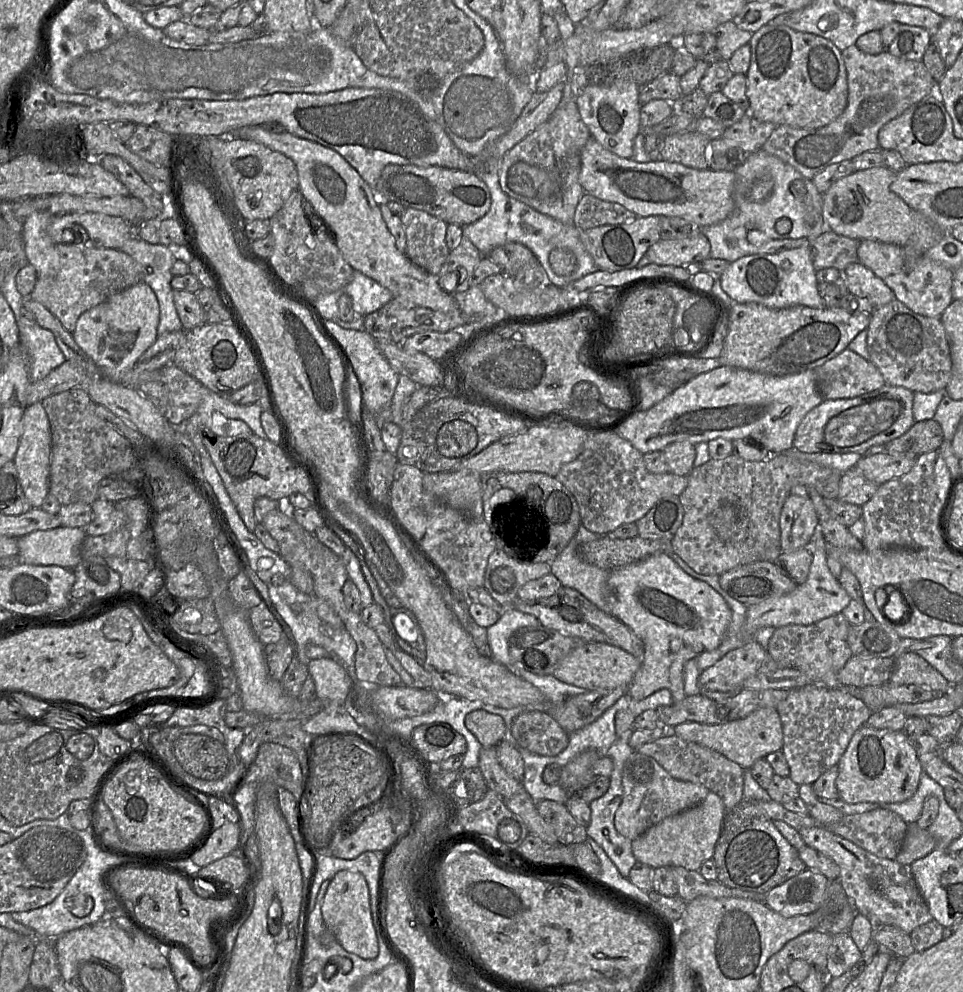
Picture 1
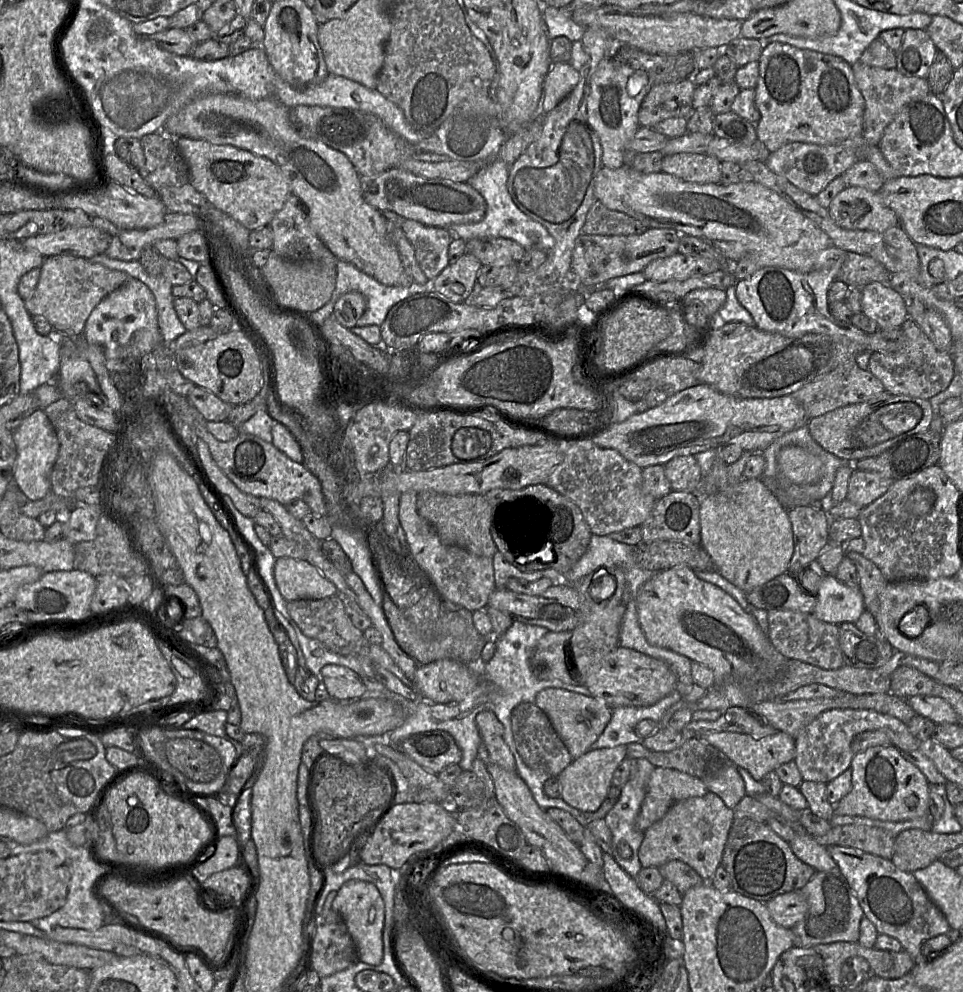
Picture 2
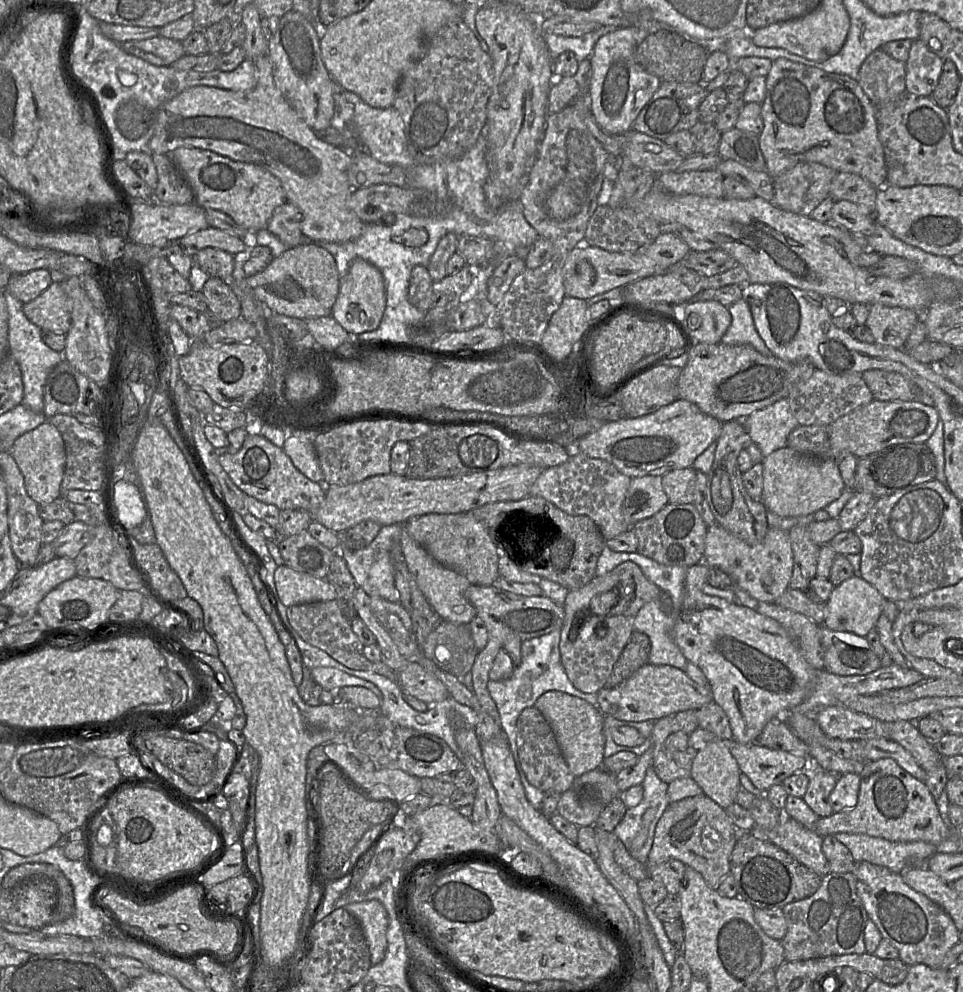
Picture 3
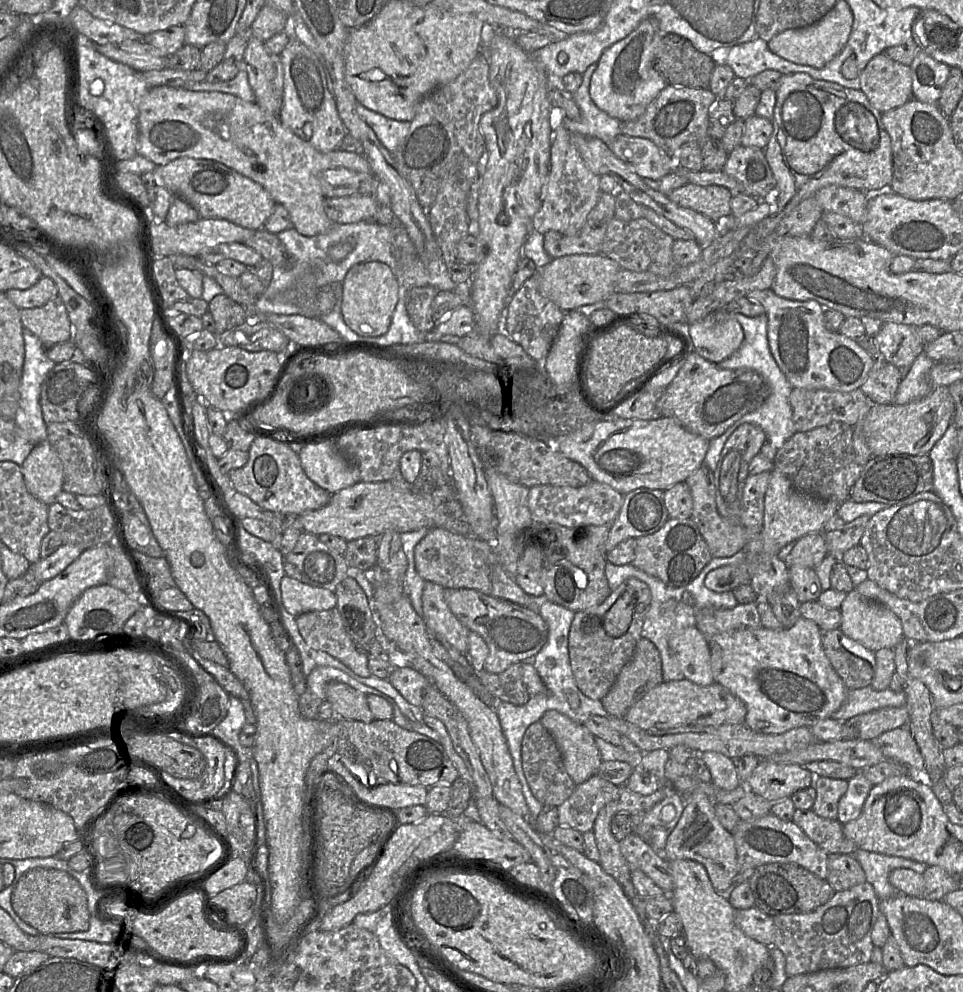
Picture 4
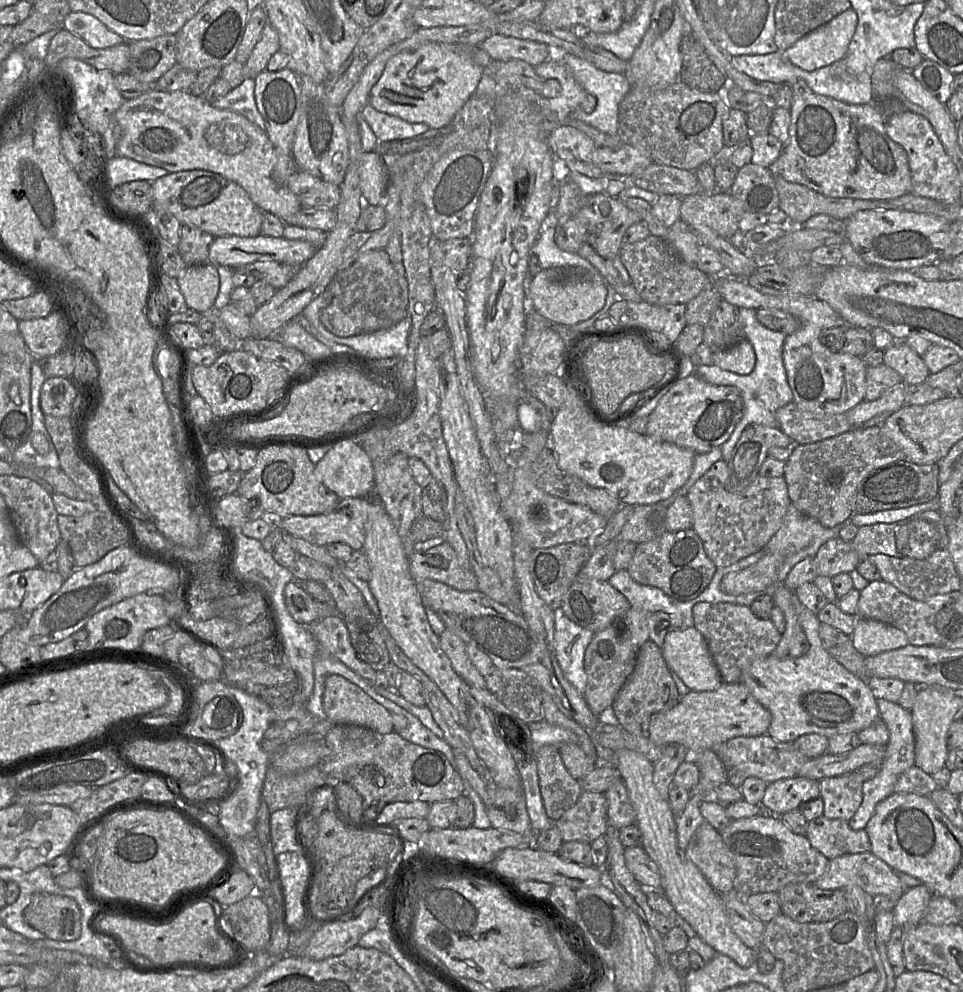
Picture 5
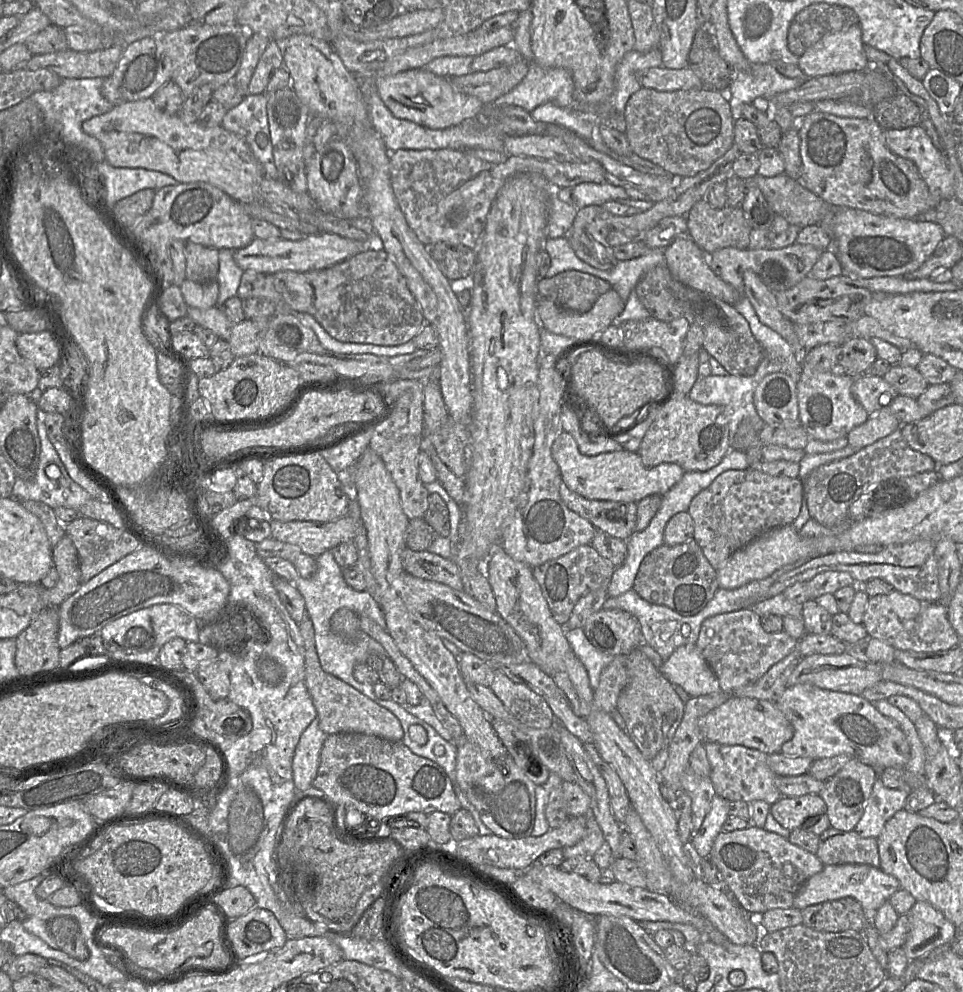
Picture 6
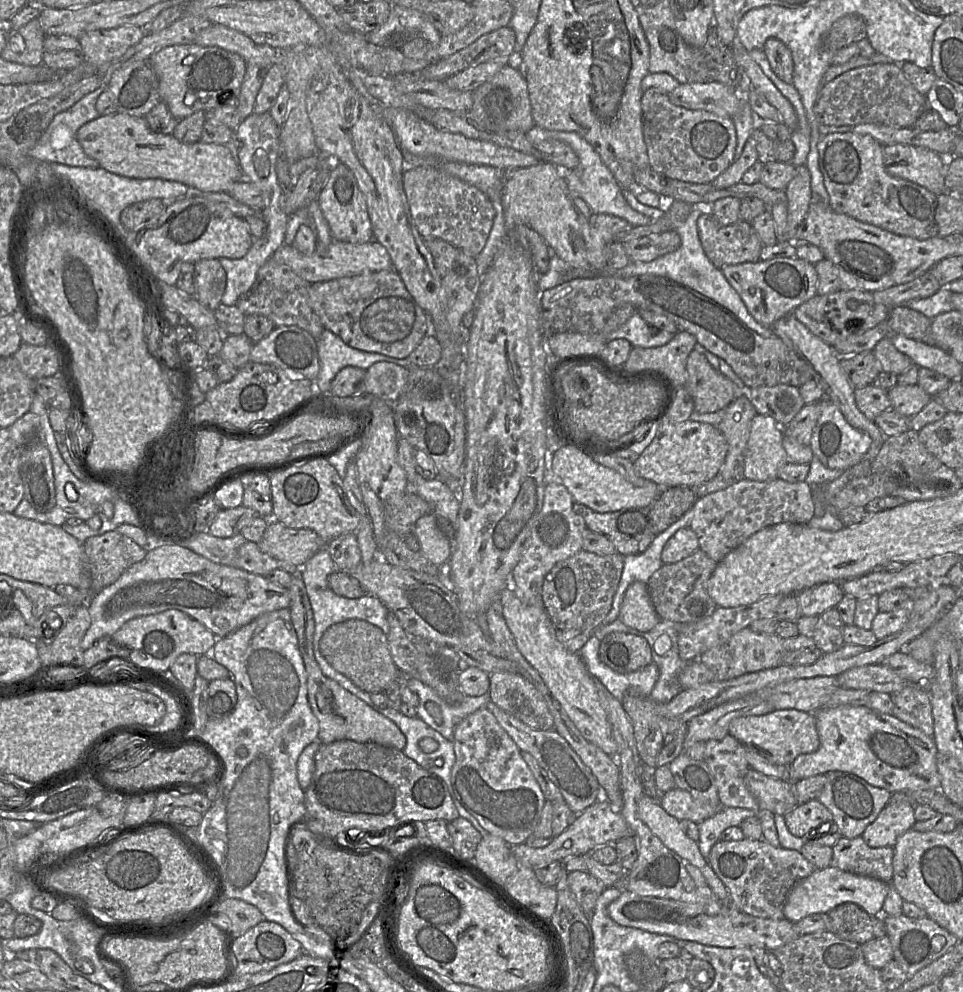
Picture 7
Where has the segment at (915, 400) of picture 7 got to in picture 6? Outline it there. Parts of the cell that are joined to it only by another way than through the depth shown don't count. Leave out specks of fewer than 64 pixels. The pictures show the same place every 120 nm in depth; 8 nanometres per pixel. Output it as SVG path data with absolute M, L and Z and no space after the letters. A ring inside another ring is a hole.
M891 365L884 379L895 389L898 395L918 399L927 389L928 383L916 367Z

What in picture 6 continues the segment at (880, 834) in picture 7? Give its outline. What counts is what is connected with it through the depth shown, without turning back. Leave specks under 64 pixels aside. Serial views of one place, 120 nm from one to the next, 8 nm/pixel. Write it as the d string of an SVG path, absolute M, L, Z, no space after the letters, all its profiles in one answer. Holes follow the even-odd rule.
M877 780L864 813L855 827L856 833L863 838L877 839L886 822L904 809L907 796L907 792L888 788Z

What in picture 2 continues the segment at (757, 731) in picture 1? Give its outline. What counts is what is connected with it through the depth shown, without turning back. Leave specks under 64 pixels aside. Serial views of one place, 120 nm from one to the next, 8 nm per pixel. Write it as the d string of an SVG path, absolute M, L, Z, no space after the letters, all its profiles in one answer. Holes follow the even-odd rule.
M711 730L697 733L695 737L713 746L717 753L735 766L745 769L758 782L761 782L768 773L774 772L780 765L792 762L795 757L794 739L783 731L776 731L760 739L736 732Z

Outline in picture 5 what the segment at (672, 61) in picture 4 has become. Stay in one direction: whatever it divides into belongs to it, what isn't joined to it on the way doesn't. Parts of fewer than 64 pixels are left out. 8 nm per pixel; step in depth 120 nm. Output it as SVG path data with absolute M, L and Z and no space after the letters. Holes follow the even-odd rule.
M692 33L683 35L679 50L682 64L678 81L696 91L719 92L726 77Z

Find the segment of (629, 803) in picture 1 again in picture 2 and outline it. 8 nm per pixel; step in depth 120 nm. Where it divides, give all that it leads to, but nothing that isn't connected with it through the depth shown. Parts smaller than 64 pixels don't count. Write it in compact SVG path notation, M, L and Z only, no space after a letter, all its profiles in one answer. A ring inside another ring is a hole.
M655 767L647 784L645 798L635 821L638 831L645 832L659 821L677 802L703 797L708 789L700 778L660 767Z

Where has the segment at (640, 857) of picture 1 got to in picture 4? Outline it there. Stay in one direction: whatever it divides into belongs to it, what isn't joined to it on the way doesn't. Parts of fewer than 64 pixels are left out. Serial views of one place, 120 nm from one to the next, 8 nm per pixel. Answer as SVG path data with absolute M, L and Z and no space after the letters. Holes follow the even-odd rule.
M696 787L685 802L683 813L667 838L663 853L665 858L689 859L702 864L718 893L724 893L732 885L744 882L739 875L739 859L732 832L719 822L715 813L715 801L702 787Z

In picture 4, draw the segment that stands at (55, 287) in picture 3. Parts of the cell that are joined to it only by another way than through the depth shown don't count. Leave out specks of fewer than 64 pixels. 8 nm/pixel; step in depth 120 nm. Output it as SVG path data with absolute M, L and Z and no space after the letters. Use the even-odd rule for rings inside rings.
M56 296L36 308L21 309L23 327L33 333L43 345L73 341L73 328L66 308Z

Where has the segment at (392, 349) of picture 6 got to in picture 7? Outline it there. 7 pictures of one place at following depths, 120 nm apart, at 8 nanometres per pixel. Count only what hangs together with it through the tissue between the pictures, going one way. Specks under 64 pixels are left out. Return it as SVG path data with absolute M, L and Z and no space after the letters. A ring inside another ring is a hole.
M324 328L317 340L318 356L320 359L320 373L314 380L316 392L321 397L331 395L331 382L337 373L346 366L353 366L367 370L374 363L388 361L406 368L420 368L413 366L409 357L405 359L392 358L375 352L366 352L351 347L338 335Z

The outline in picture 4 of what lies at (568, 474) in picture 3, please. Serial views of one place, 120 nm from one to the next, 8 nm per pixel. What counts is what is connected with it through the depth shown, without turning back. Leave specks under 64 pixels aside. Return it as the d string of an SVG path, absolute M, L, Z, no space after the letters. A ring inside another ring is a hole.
M595 480L581 487L539 485L529 488L530 515L535 524L557 524L569 528L610 525L618 516L624 495Z

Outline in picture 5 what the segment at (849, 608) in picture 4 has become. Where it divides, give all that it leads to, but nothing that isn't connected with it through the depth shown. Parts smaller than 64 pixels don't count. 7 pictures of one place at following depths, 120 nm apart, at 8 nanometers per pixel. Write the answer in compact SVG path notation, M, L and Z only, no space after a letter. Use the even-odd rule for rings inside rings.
M856 615L855 628L851 639L856 651L864 657L876 656L882 652L896 650L908 645L906 634L877 620Z

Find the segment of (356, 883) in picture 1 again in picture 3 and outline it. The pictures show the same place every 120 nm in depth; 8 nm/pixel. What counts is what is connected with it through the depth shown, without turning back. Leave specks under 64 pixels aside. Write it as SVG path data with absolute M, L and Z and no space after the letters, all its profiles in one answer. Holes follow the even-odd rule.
M377 900L349 903L344 907L359 922L368 945L372 966L381 963L387 951L389 917Z

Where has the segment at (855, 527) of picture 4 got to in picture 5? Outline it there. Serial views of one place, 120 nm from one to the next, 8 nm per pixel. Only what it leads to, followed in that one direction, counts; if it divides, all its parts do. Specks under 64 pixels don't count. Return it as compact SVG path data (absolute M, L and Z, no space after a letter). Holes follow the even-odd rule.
M840 537L831 538L825 542L815 556L817 575L832 578L839 573L849 573L856 570L859 558L850 542Z

